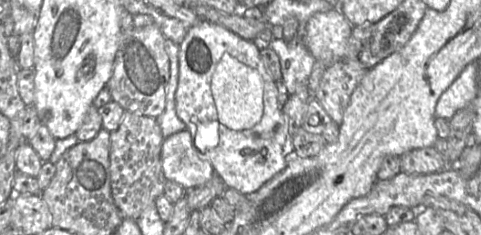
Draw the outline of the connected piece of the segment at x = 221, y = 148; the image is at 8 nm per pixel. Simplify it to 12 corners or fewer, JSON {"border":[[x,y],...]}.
{"border":[[200,20],[176,113],[227,188],[286,167],[276,83],[254,42]]}

